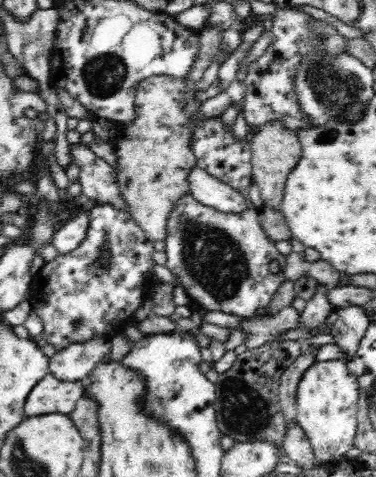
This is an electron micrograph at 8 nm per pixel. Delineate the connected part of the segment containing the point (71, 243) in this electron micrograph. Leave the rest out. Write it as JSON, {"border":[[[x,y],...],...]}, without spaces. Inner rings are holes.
{"border":[[[91,210],[77,214],[73,220],[54,232],[51,244],[57,250],[58,255],[68,254],[87,238],[89,225],[91,223]]]}

